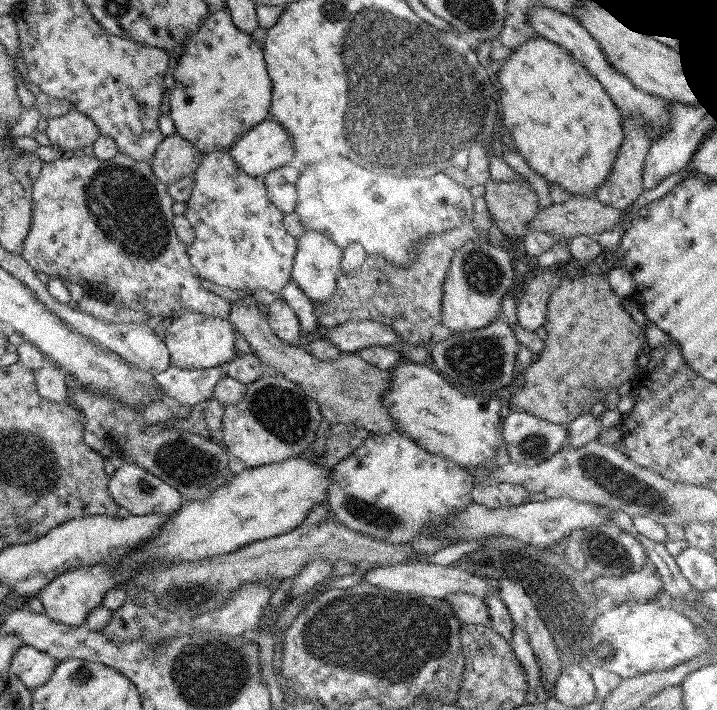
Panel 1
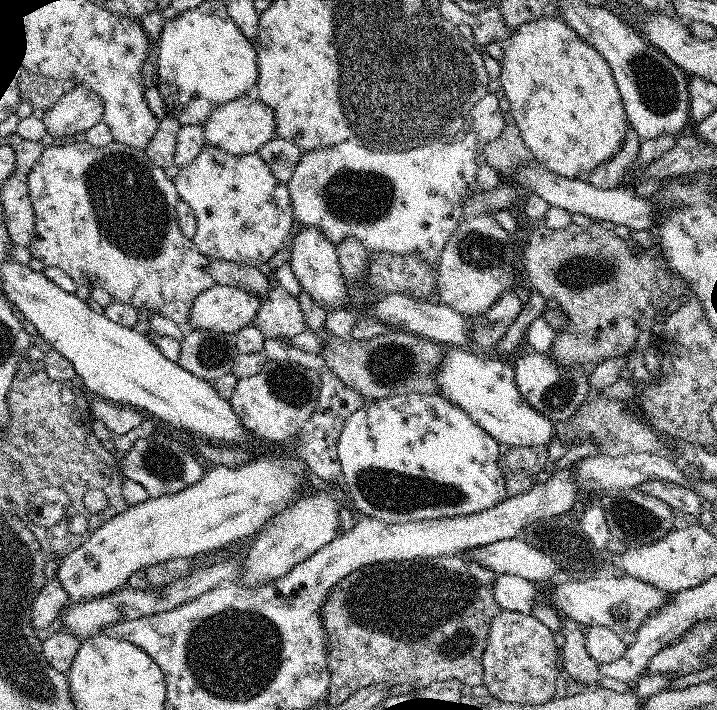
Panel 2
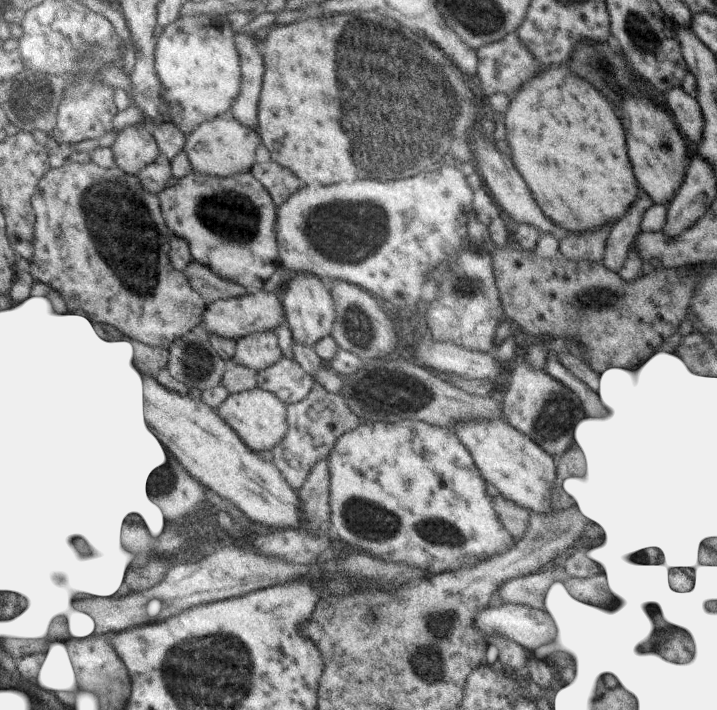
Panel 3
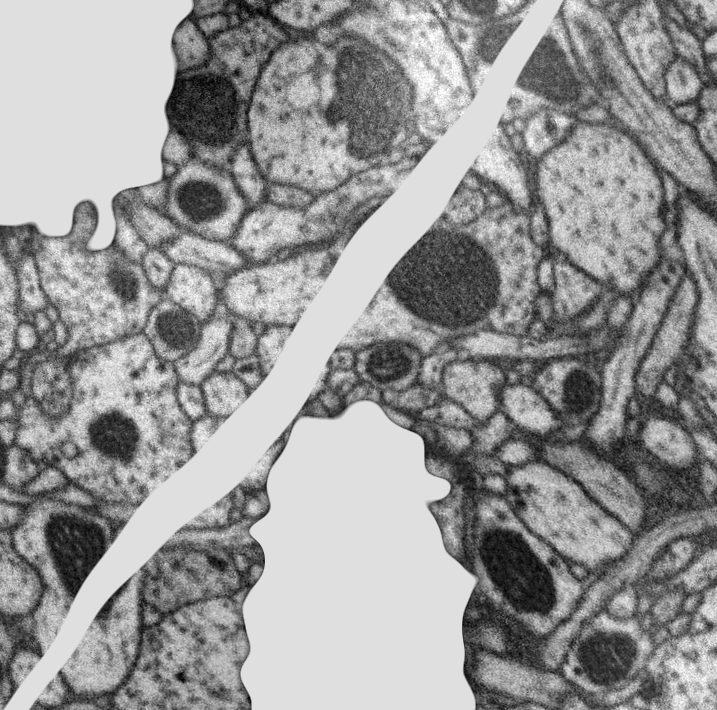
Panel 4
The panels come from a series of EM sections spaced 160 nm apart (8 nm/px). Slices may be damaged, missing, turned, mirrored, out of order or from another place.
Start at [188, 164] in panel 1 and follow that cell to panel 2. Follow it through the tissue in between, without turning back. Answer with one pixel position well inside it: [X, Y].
[163, 148]

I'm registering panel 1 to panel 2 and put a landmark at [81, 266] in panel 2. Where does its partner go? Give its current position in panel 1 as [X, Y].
[74, 280]

